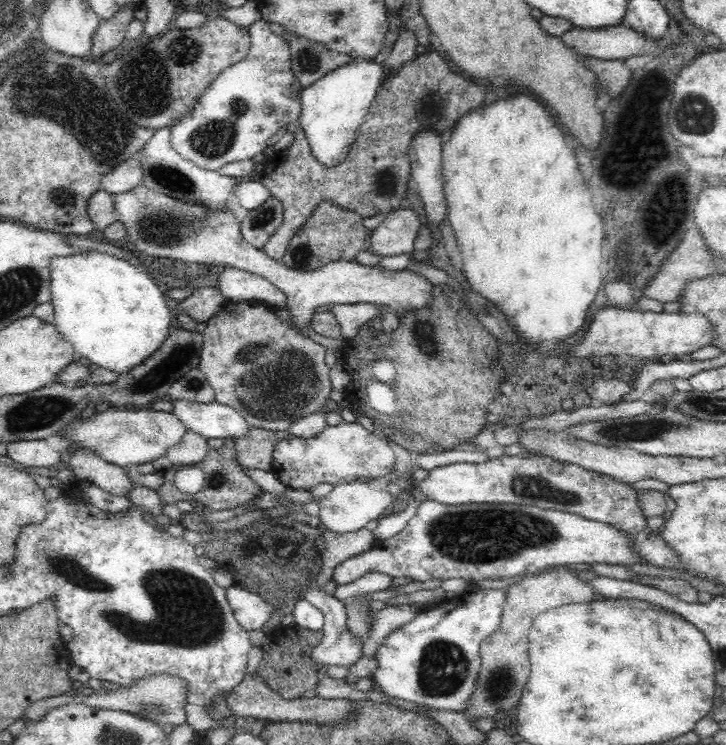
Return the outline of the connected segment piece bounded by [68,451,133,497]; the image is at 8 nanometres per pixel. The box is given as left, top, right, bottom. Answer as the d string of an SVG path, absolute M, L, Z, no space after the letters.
M88 451L76 454L72 452L68 469L74 472L78 483L99 486L110 494L127 497L127 492L133 487L130 470L120 469L110 462L104 462Z

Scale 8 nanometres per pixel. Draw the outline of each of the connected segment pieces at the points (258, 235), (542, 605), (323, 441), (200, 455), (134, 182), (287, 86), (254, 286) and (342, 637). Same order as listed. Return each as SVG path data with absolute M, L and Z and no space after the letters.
M274 196L258 206L249 210L241 220L241 235L252 246L261 249L284 222L284 205Z
M567 567L542 571L506 587L498 630L480 644L482 666L480 666L478 679L475 680L476 690L471 691L470 698L463 703L461 711L466 715L466 719L474 722L479 718L492 718L498 710L505 710L509 715L514 715L523 688L531 674L530 655L527 649L527 635L531 622L539 614L554 607L592 602L595 593L592 585L580 580L576 577L576 571Z
M344 422L338 426L328 426L324 431L308 439L290 435L287 439L278 441L273 447L272 472L282 484L292 490L309 491L310 488L314 488L316 484L322 484L322 482L338 486L342 483L363 482L364 478L382 478L393 470L396 460L392 448L385 439L370 433L358 423L347 424Z
M187 430L182 440L170 446L165 455L174 466L196 466L208 454L206 439L194 431Z
M135 157L114 166L99 178L99 188L112 196L126 193L142 185L142 165Z
M262 19L250 25L250 40L251 46L246 58L226 67L208 88L205 88L192 110L172 127L169 136L172 148L184 160L193 162L204 170L218 171L224 164L250 160L263 152L272 134L276 134L282 126L299 120L301 116L303 86L290 68L290 44L280 35L272 33L269 23Z
M225 268L215 285L222 291L224 299L261 299L280 308L287 304L287 296L277 286L244 270Z
M310 574L310 580L307 582L307 593L305 599L323 612L325 618L321 631L323 632L322 640L311 650L312 662L320 666L345 666L351 667L360 657L363 644L357 636L353 636L346 628L346 611L343 601L334 598L332 595L326 593L323 588L316 585L317 577Z

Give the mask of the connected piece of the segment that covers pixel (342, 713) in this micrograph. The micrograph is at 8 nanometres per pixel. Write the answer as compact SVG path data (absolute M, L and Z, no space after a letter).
M258 674L244 675L232 693L226 698L226 706L232 710L240 722L250 722L255 719L264 719L276 722L318 721L318 723L339 723L345 719L353 709L351 700L346 699L322 699L318 697L296 698L286 700L276 694Z

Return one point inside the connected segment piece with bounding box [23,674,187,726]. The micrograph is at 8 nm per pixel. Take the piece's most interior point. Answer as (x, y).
(161, 698)

